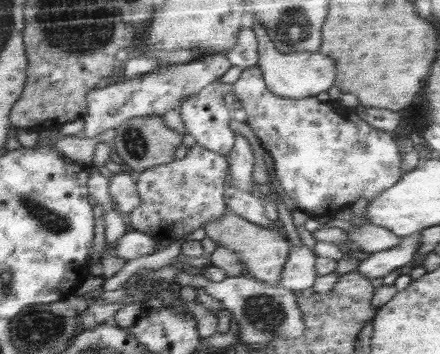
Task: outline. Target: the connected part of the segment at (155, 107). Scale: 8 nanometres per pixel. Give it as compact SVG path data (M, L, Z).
M211 54L188 63L157 67L154 71L134 79L119 79L118 82L104 88L92 88L92 91L86 94L86 103L90 105L90 111L83 118L83 134L85 138L93 139L109 128L117 128L128 118L152 114L162 117L170 110L177 111L188 96L197 94L210 82L218 80L231 66L225 54Z

